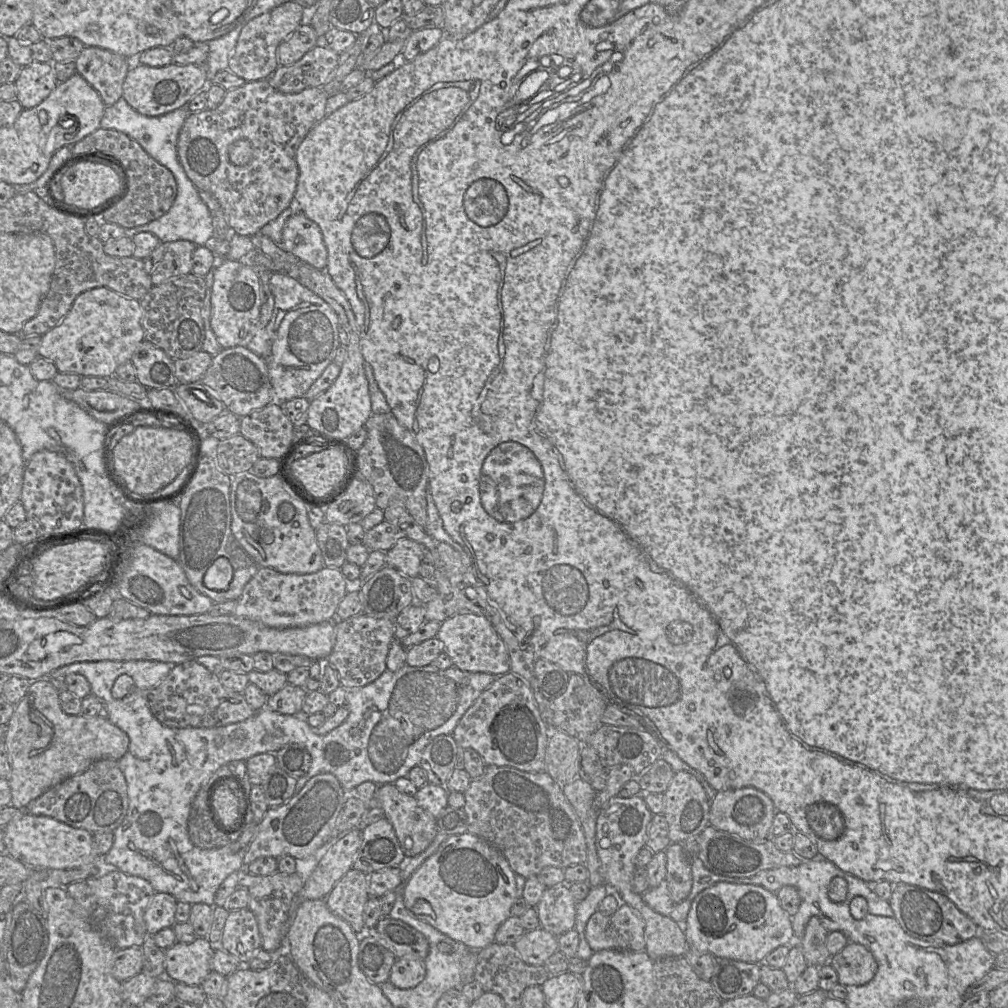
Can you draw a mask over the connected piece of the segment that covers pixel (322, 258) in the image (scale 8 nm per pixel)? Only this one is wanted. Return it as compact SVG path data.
M298 210L282 230L282 248L319 270L326 270L327 249L318 225Z

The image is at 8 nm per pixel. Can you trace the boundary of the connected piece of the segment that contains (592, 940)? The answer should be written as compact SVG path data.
M621 903L613 914L603 914L599 910L593 913L586 925L586 939L594 952L646 949L644 922L627 903Z

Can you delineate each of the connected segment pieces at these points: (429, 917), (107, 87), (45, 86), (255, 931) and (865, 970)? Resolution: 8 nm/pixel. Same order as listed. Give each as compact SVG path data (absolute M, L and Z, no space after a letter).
M468 831L448 836L437 851L400 885L400 889L405 907L414 917L475 951L495 942L496 931L511 916L511 907L516 898L515 873L507 859L494 845Z
M84 47L75 63L76 73L99 93L106 107L122 97L122 86L132 60L99 47Z
M31 63L22 67L14 84L16 99L23 109L37 106L50 95L58 84L53 63Z
M248 907L229 912L219 944L224 951L237 957L241 966L247 965L256 952L262 949L262 939L259 932L258 921Z
M850 941L829 963L837 972L838 982L845 987L868 984L878 970L873 954L865 946Z

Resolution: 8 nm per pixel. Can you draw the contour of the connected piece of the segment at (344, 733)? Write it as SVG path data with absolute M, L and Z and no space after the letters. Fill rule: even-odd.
M96 661L76 662L59 667L51 676L66 676L70 673L83 675L90 684L91 694L107 704L107 719L124 731L129 737L127 752L118 760L118 765L128 787L128 809L121 824L113 831L114 841L111 849L102 857L109 870L119 870L125 874L147 880L155 892L171 894L177 901L189 904L205 903L216 906L214 898L221 883L233 872L245 868L243 857L246 850L232 852L229 845L216 849L201 849L195 846L188 834L188 818L193 799L198 791L208 783L213 773L231 761L246 761L261 753L276 754L288 744L304 746L311 757L308 772L297 779L296 793L307 781L321 773L331 773L339 780L348 793L354 793L363 782L371 781L377 785L392 784L401 777L408 777L410 770L419 765L427 745L437 736L452 734L459 720L474 701L499 676L462 671L456 666L439 669L433 665L403 665L397 671L386 669L375 681L363 686L345 688L346 706L349 715L337 728L327 734L319 735L307 722L308 715L286 715L274 712L267 707L255 711L250 718L213 728L171 728L164 726L151 713L147 694L155 688L171 671L172 664L151 661ZM122 674L129 675L133 681L133 692L122 699L115 699L111 689Z

